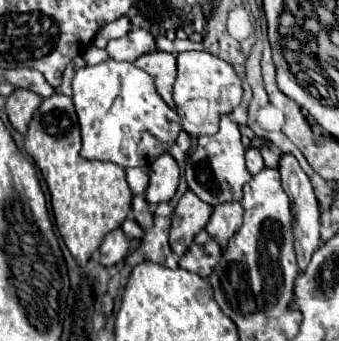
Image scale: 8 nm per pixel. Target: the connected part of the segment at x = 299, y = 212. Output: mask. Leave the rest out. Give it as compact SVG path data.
M280 153L278 159L278 171L282 177L282 187L286 191L286 195L290 197L292 203L292 215L294 215L294 249L296 249L296 257L298 257L298 267L300 271L306 269L306 265L310 263L312 253L318 249L320 243L320 209L318 209L318 201L314 195L314 189L310 185L308 175L300 169L296 157L292 157L290 153Z

